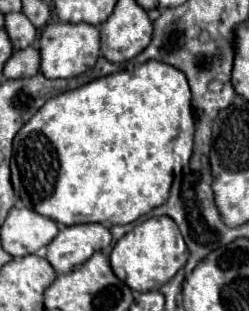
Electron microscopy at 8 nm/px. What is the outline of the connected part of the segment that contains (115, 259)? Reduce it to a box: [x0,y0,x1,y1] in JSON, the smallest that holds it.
[110,216,188,292]

